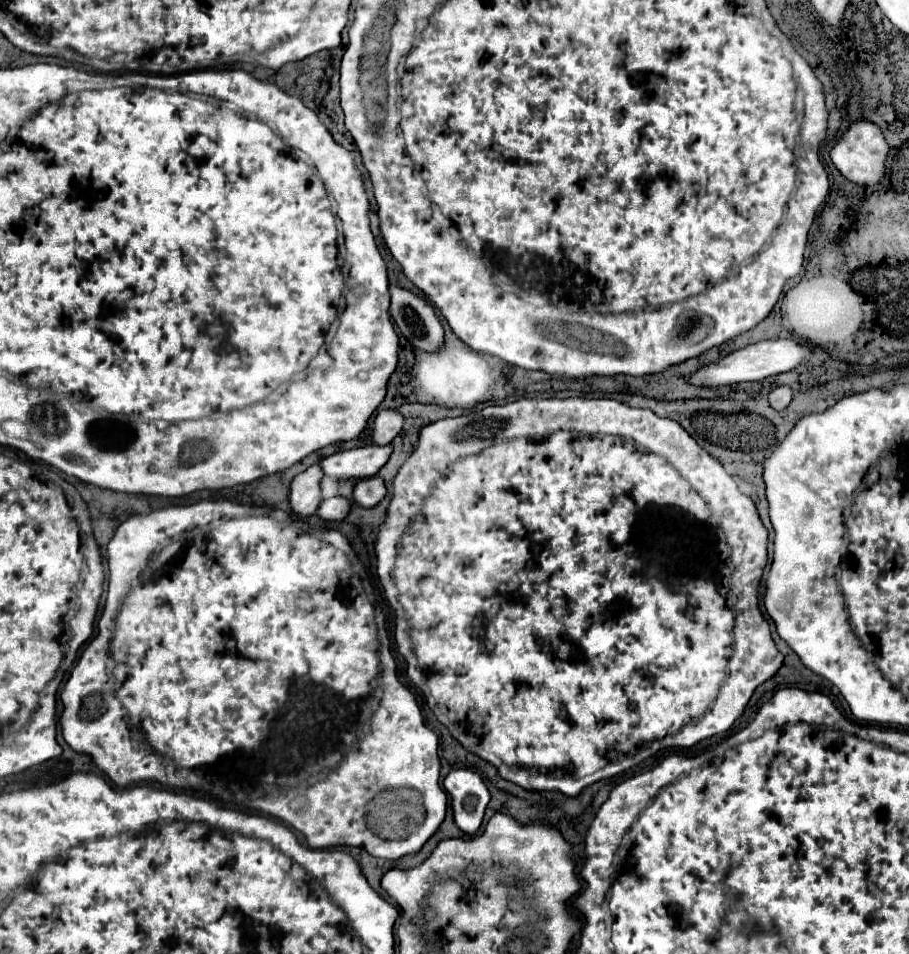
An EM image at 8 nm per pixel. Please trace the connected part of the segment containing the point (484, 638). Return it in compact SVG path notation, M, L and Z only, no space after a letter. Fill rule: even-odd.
M536 397L534 399L520 398L513 403L505 403L505 405L489 405L479 411L471 411L469 415L463 415L463 417L449 417L449 419L435 421L431 425L425 425L421 429L421 437L419 437L419 445L417 445L415 453L403 463L403 467L399 469L399 475L393 479L393 499L391 499L391 505L387 511L387 519L377 533L375 553L377 553L377 573L379 573L381 585L385 589L385 597L389 601L389 605L395 609L395 617L397 617L395 629L397 651L407 659L409 680L423 693L428 707L433 711L438 721L451 731L451 735L465 749L469 749L471 753L493 763L499 769L499 775L503 779L517 783L529 791L561 791L567 797L577 797L581 793L581 789L585 789L587 785L607 779L607 777L613 777L617 773L623 773L637 766L644 758L653 756L659 750L690 748L701 739L729 731L731 725L735 723L735 719L741 717L753 691L777 673L777 669L783 663L783 655L777 651L777 647L771 639L769 623L763 617L763 613L759 611L759 597L757 597L759 581L761 581L763 569L767 565L767 543L769 543L769 533L759 519L759 513L757 513L753 501L739 491L735 479L723 469L723 465L715 457L711 457L703 447L699 447L697 441L677 421L661 419L651 409L631 409L625 403L619 403L613 399ZM686 485L691 485L707 501L707 505L709 505L709 497L713 498L710 500L723 503L723 505L709 505L711 513L719 519L718 539L711 537L713 529L709 525L705 525L705 537L697 537L697 535L695 535L695 539L689 537L693 517L689 513L679 511L677 507L680 506L681 489L682 487L686 489ZM635 503L643 507L643 531L647 531L647 535L643 535L643 539L655 539L655 535L659 535L659 539L655 539L655 555L659 555L659 559L667 559L671 569L673 569L673 565L681 565L687 559L685 553L691 553L689 543L693 543L697 553L707 551L705 559L701 555L697 559L693 557L693 569L691 569L691 561L689 561L689 565L687 565L689 577L687 579L691 579L691 575L693 575L693 579L695 577L697 579L711 579L713 589L717 589L717 599L721 599L717 609L705 611L709 607L703 607L703 605L693 607L689 601L687 589L671 591L659 579L643 577L639 573L639 567L633 565L633 559L625 551L625 543L629 541L631 535L637 533ZM717 545L723 547L725 563L719 557L721 551L717 551L719 549Z

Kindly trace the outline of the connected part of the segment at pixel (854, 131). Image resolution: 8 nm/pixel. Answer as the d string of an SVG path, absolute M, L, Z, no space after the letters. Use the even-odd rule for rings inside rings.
M859 121L841 133L837 145L831 149L831 161L835 167L857 185L879 185L885 177L885 161L889 153L889 143L883 137L881 129L871 121Z

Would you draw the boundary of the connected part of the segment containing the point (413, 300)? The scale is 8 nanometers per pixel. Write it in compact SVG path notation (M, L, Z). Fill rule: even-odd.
M391 285L391 319L409 343L421 351L439 351L445 343L445 331L427 299L407 289Z

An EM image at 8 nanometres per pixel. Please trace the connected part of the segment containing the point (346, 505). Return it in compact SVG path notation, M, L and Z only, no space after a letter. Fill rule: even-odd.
M345 497L325 499L317 511L317 515L325 521L343 521L351 509L351 501Z

